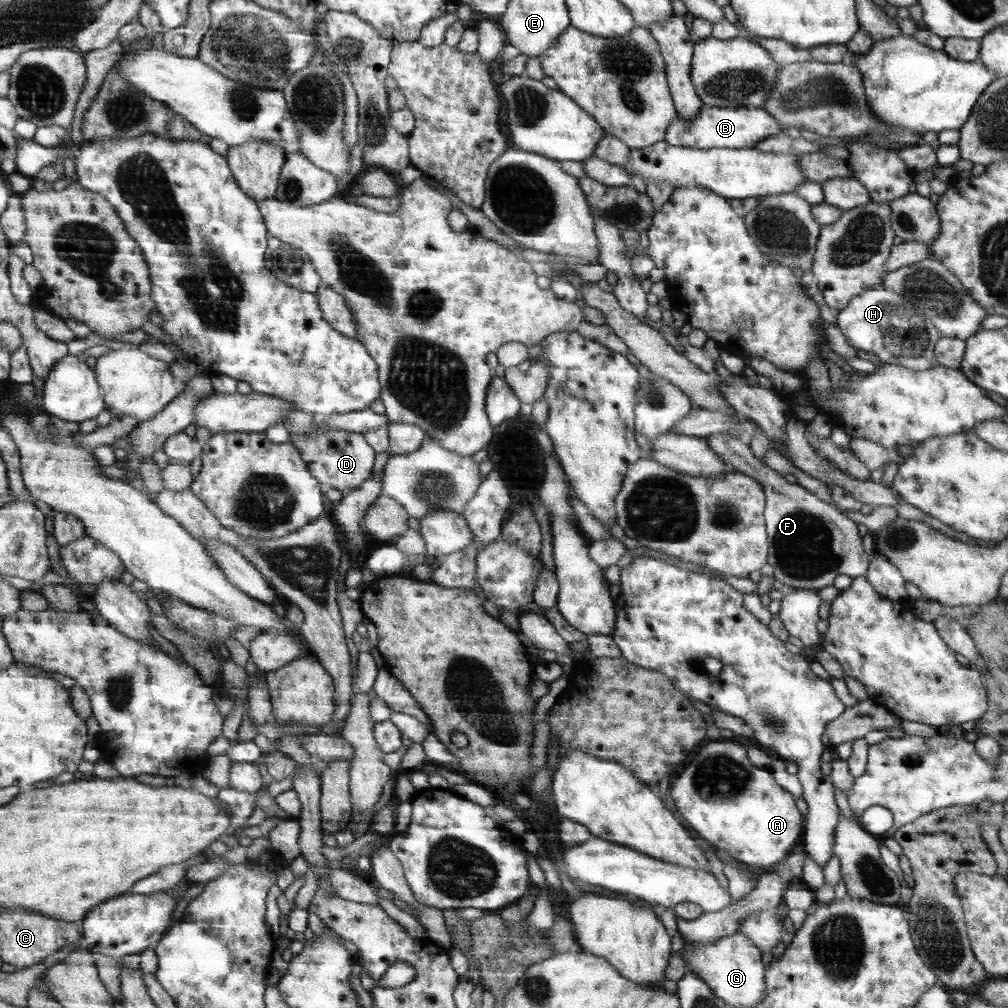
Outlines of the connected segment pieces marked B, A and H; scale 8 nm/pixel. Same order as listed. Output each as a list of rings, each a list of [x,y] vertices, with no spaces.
[[[701,106],[696,117],[683,120],[675,115],[667,128],[663,140],[671,146],[705,149],[753,149],[764,138],[781,132],[775,118],[762,107],[705,107]]]
[[[710,740],[697,748],[697,754],[669,779],[669,794],[675,809],[695,832],[709,845],[727,852],[735,860],[756,866],[763,871],[773,870],[801,838],[801,814],[795,808],[793,796],[779,788],[767,768],[755,768],[745,758],[745,750],[730,740]]]
[[[883,286],[865,290],[851,299],[836,318],[835,324],[849,346],[877,356],[884,364],[915,371],[927,370],[938,364],[934,346],[942,338],[941,334],[905,298]]]

